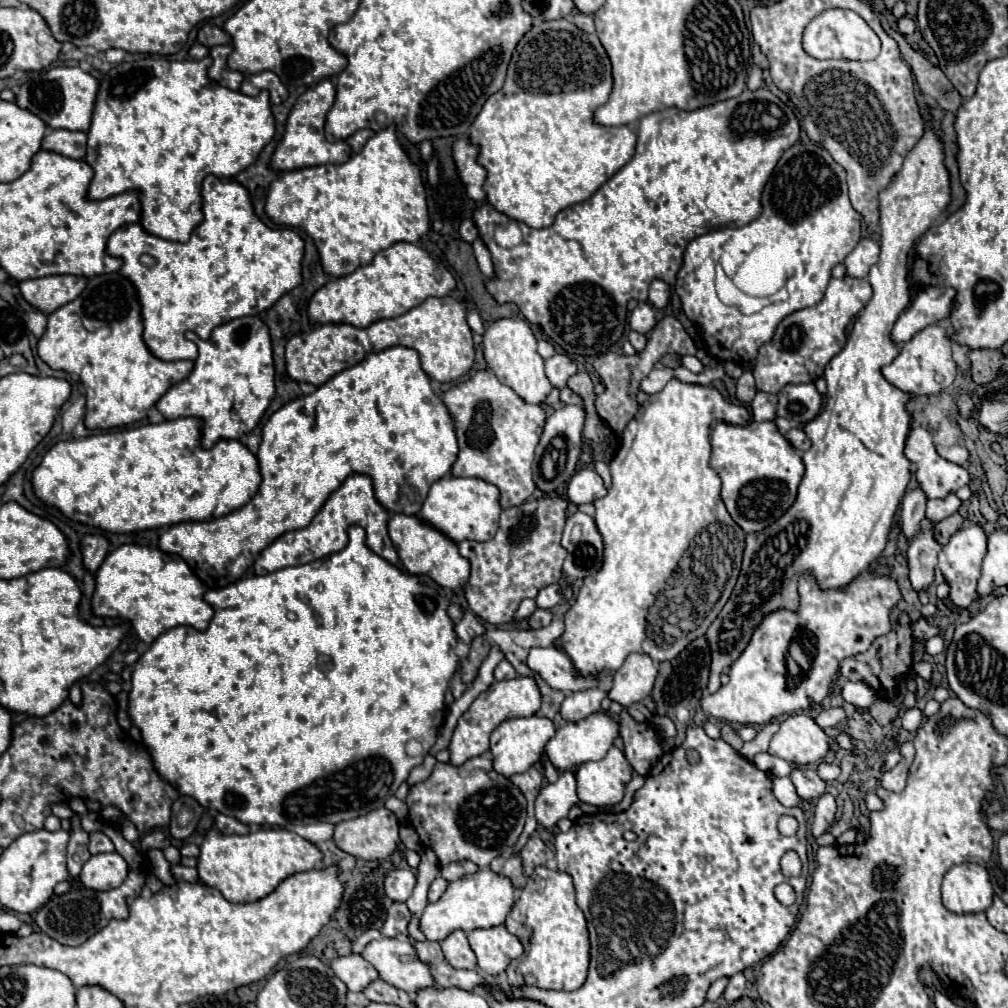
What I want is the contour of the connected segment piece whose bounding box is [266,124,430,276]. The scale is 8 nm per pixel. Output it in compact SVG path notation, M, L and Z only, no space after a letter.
M396 126L376 132L364 148L344 164L322 164L282 172L272 184L266 198L266 214L276 222L290 228L306 230L320 252L324 272L332 276L346 276L358 266L370 264L376 252L386 250L396 242L418 242L430 230L426 188L420 168L404 152Z

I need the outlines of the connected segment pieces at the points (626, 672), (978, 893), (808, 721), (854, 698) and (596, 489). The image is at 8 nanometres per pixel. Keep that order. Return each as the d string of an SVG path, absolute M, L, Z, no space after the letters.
M634 652L626 658L622 668L614 672L614 686L608 698L624 706L640 702L652 692L656 676L658 668L654 660L644 652Z
M980 864L952 866L942 880L942 902L950 912L974 914L990 908L994 890L988 870Z
M792 714L782 720L780 730L770 740L768 754L790 764L806 766L822 760L830 752L826 732L808 714Z
M848 681L842 688L842 698L854 706L862 706L862 708L870 708L876 700L880 700L880 696L874 692L874 688L870 688L863 681Z
M582 468L576 472L568 484L568 500L574 504L584 504L584 502L596 502L598 498L606 496L606 488L598 472L590 468Z

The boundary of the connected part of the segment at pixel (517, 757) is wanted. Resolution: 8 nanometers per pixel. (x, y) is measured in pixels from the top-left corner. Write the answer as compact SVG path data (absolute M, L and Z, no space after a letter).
M528 716L528 718L510 718L504 720L490 736L490 752L494 754L494 770L502 776L514 776L518 772L526 772L530 766L542 760L546 742L554 736L556 728L550 718Z

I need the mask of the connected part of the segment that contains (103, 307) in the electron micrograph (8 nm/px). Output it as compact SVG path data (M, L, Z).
M120 272L112 274L100 274L88 280L84 292L72 300L70 304L64 304L56 312L48 314L48 328L46 334L38 342L38 354L40 358L54 370L66 370L70 374L78 374L80 380L86 386L86 416L84 424L86 428L118 428L126 424L140 422L148 416L148 410L156 406L156 402L178 382L182 382L194 368L192 360L182 362L164 362L156 358L144 338L144 324L142 324L142 306L138 300L136 286L124 278Z

